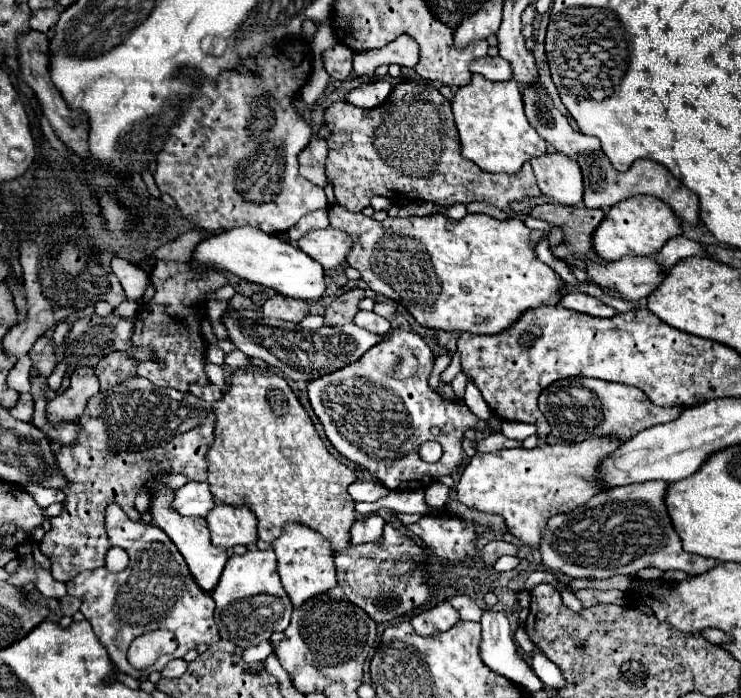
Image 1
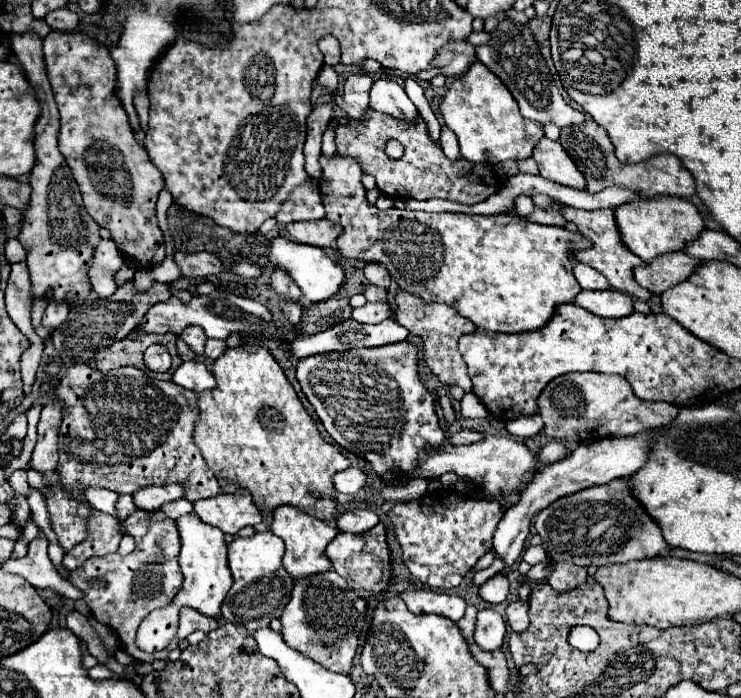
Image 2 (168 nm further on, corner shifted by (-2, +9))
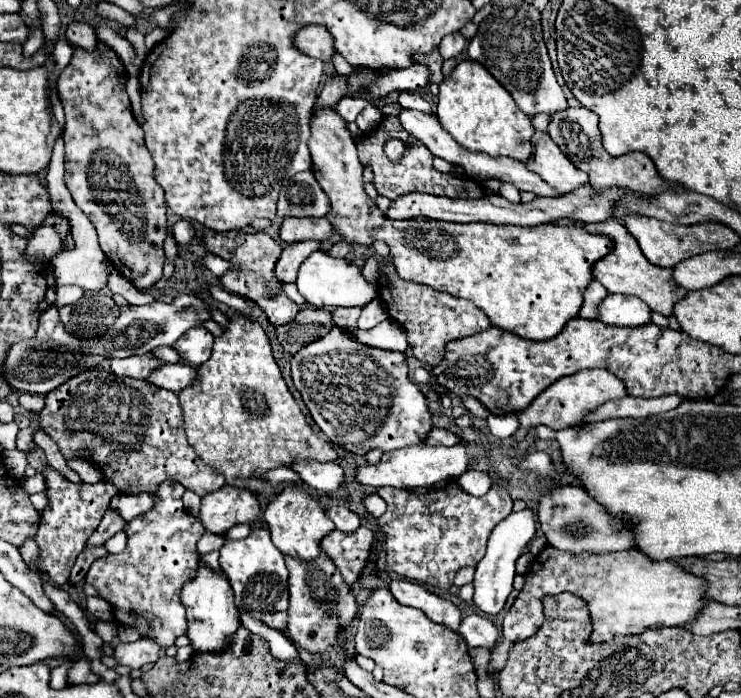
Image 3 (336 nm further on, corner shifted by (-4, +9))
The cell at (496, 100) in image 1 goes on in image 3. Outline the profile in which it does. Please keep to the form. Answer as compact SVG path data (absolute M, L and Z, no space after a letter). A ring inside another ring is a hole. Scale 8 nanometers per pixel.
M467 59L461 61L451 75L439 85L439 103L437 117L439 123L459 141L459 145L481 151L491 157L513 157L517 161L527 161L533 153L531 119L515 105L507 89L479 63Z

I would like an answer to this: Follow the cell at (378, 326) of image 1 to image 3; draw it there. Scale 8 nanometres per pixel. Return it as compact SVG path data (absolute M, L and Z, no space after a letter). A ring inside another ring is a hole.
M375 299L375 301L371 301L371 305L363 307L361 317L357 321L357 329L371 329L371 327L375 327L377 323L381 323L385 319L389 319L389 315L385 311L383 301L381 299Z

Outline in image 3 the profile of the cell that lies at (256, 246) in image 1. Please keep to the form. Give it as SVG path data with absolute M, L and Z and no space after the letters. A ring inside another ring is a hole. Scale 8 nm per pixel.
M315 251L299 269L297 289L315 307L365 307L377 299L377 285L369 283L361 269L347 259L335 259L323 251Z

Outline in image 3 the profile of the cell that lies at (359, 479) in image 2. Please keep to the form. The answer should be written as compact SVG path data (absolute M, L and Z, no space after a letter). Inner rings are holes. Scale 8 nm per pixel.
M293 461L289 465L301 479L313 489L335 491L341 487L345 475L337 463L319 463L319 461Z

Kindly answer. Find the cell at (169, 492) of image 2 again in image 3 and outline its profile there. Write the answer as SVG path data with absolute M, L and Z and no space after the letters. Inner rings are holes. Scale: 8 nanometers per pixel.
M119 493L115 499L111 499L111 509L119 513L121 519L131 521L137 515L143 515L153 505L153 495L149 493L137 493L137 495L123 495Z

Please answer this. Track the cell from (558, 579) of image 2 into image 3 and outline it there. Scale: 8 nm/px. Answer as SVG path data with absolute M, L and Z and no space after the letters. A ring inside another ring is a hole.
M545 547L525 573L525 585L519 591L515 603L503 619L503 635L491 653L487 673L499 673L509 657L509 649L523 639L533 637L543 625L543 613L539 613L539 601L545 595L573 593L583 599L593 623L593 641L611 641L619 635L635 635L657 627L685 625L697 617L699 609L707 605L703 601L703 581L683 573L675 561L651 561L637 549L617 553L569 553L553 547Z

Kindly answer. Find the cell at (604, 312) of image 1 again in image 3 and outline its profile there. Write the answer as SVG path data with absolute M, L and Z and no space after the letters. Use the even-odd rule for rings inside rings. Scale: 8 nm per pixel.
M607 295L599 305L601 321L619 327L641 327L651 323L651 309L631 295Z

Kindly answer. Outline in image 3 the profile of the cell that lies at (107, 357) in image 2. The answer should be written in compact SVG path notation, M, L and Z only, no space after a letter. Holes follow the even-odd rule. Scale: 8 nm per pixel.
M151 353L141 355L141 357L129 357L129 359L111 359L111 371L117 377L145 379L159 365L163 365L163 361L157 361Z

